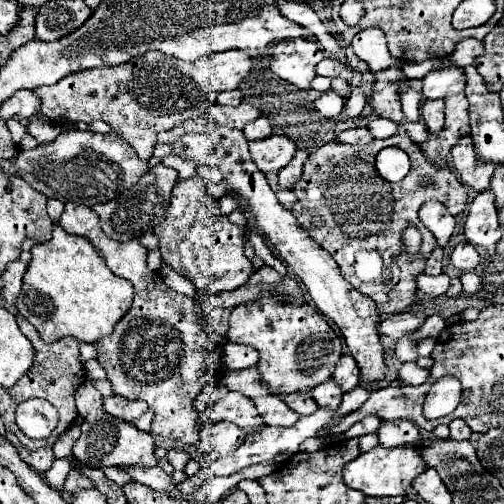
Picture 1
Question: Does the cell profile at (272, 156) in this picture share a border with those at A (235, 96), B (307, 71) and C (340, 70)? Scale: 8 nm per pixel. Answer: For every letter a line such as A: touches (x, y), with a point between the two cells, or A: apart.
A: apart
B: apart
C: apart

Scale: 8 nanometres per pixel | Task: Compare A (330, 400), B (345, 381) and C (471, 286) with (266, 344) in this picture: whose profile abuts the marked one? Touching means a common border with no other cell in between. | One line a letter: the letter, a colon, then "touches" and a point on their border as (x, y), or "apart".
A: touches (318, 384)
B: touches (336, 364)
C: apart

